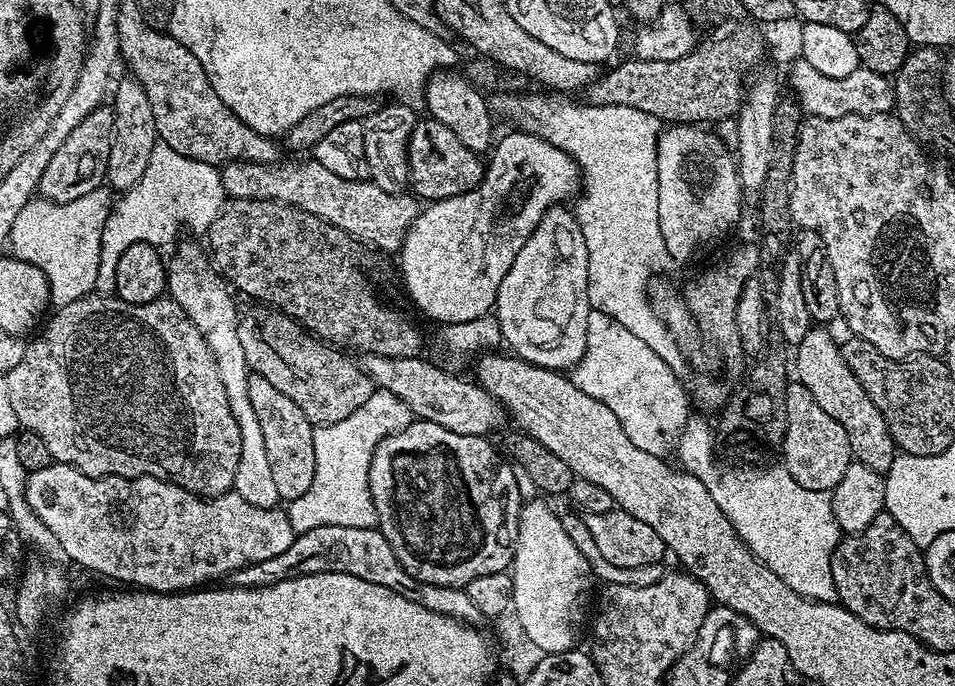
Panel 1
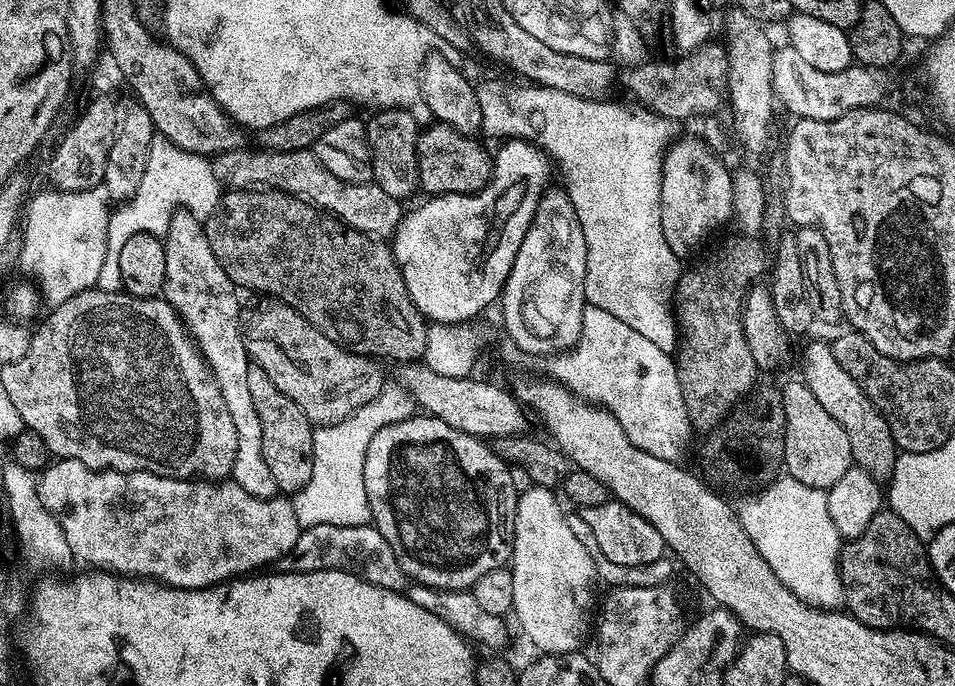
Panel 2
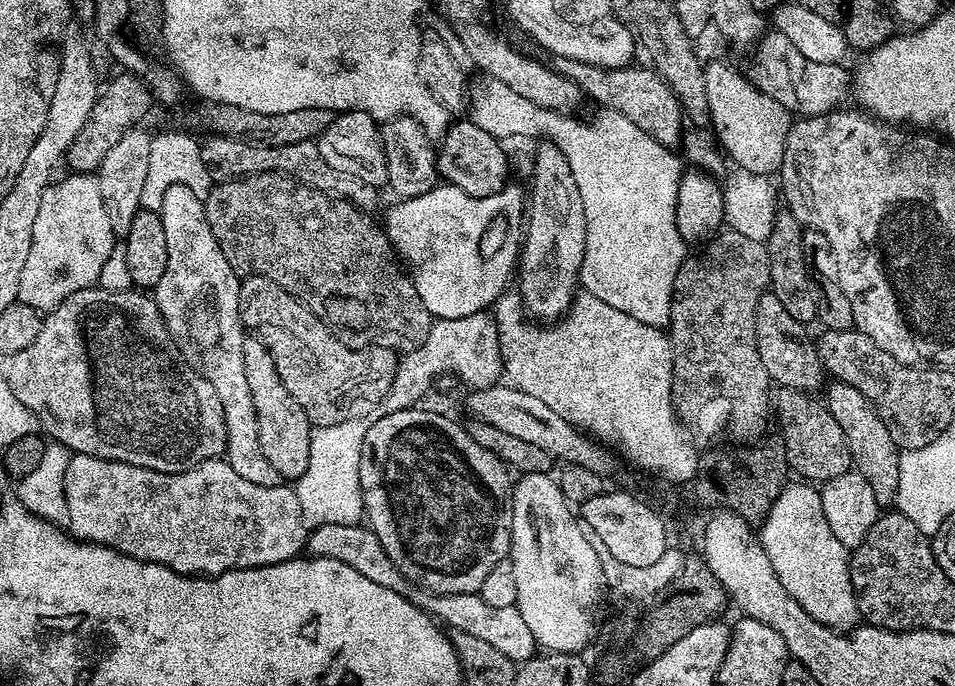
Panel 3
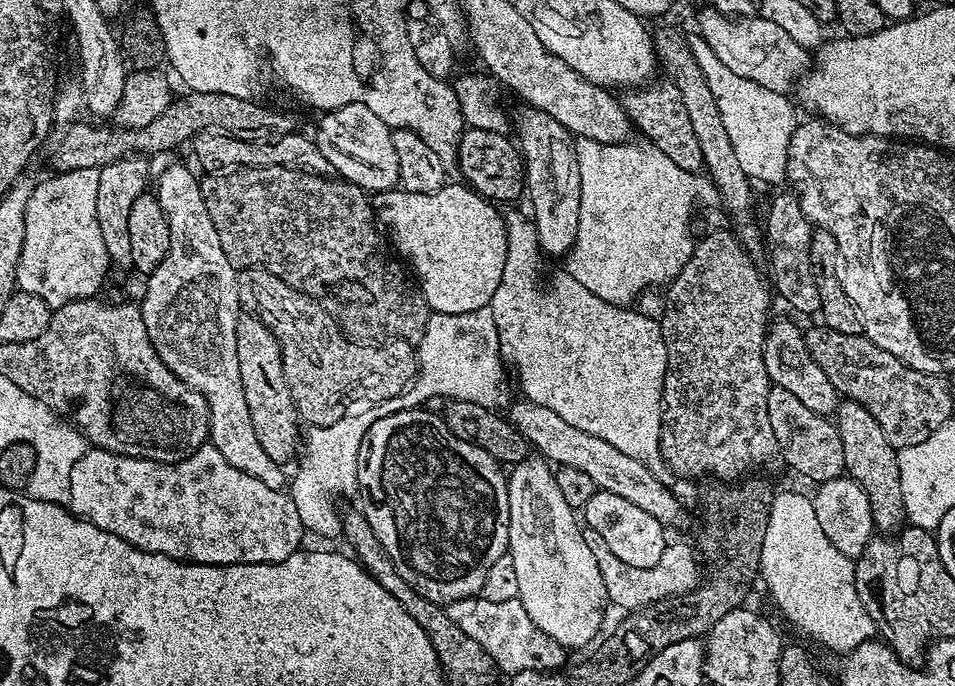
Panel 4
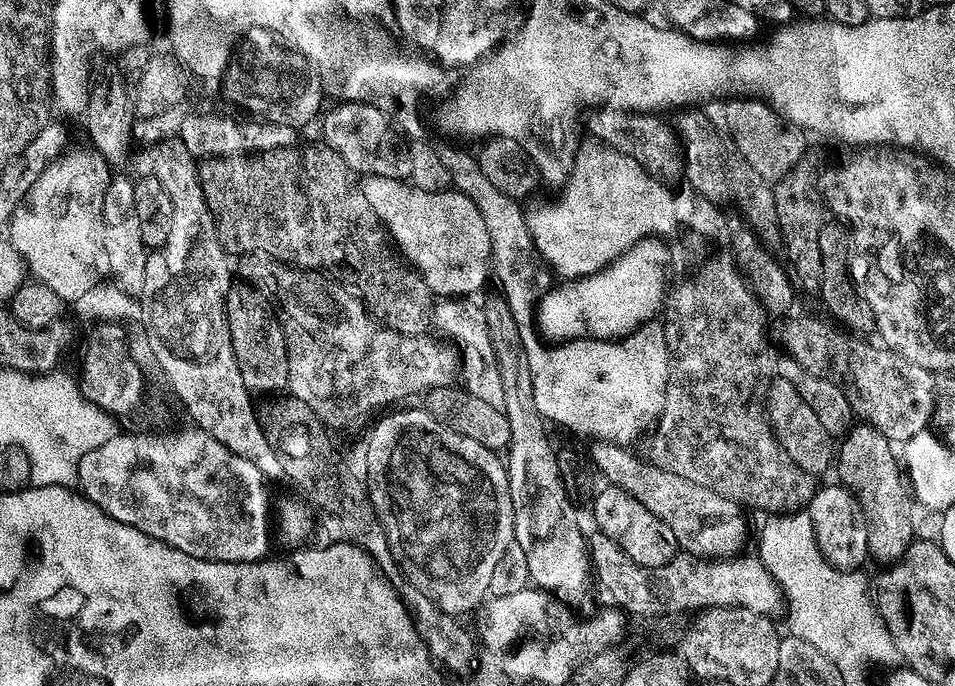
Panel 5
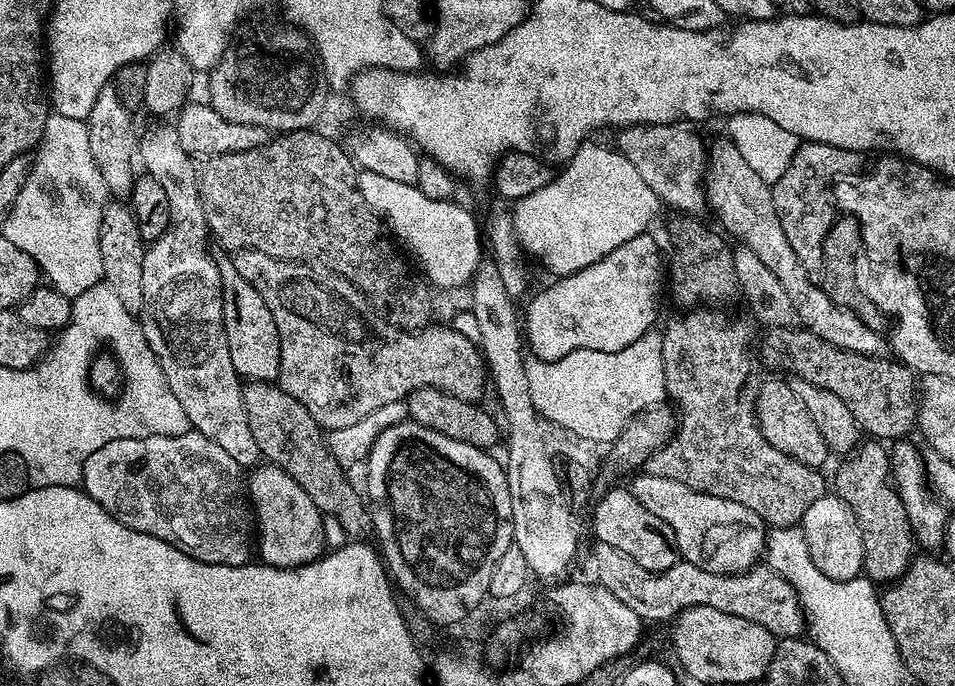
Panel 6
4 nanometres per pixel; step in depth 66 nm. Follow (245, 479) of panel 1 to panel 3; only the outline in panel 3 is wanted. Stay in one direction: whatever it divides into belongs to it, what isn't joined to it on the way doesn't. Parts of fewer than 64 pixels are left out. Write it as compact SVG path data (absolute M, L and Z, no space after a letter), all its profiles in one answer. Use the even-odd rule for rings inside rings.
M184 184L170 185L162 198L159 208L162 218L162 230L166 230L166 270L156 283L154 299L164 325L168 328L173 345L178 349L183 363L193 368L218 393L218 402L222 402L222 410L226 418L226 446L224 451L230 466L242 478L254 482L257 486L278 486L281 484L278 470L266 462L266 454L262 454L262 445L258 442L258 418L254 414L254 398L250 398L250 386L246 383L246 362L244 361L244 341L246 329L240 322L240 286L241 277L226 262L218 242L214 238L214 230L210 230L210 222L204 217L204 202Z

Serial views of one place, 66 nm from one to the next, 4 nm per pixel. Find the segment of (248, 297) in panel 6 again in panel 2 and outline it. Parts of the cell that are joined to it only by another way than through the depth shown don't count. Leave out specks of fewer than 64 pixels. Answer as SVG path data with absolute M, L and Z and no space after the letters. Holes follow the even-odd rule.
M249 367L246 383L250 399L254 401L254 410L258 410L258 422L262 422L262 458L266 458L270 474L274 474L276 491L280 494L298 493L306 482L310 482L310 474L314 470L314 425L297 404L290 402L290 398L270 382L270 374L266 374L266 370Z

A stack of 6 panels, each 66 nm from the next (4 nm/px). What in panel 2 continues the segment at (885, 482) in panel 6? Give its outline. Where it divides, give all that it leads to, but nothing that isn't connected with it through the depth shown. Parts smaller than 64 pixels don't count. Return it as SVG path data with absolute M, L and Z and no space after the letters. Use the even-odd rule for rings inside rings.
M826 339L816 340L804 352L804 373L802 379L810 390L814 390L814 398L827 410L831 416L846 430L846 438L850 438L850 450L855 467L866 470L870 478L881 482L892 479L892 471L896 465L898 449L890 434L890 426L886 418L866 398L862 386L838 366L838 358L834 358L832 345Z

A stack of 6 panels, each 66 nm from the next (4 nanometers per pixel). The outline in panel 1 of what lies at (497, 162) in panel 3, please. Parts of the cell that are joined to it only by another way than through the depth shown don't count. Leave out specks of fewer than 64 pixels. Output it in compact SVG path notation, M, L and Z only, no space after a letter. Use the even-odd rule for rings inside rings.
M431 118L421 119L414 128L409 138L408 162L408 184L413 188L411 191L424 202L445 200L477 191L486 179L486 164L477 152L470 150L470 146L466 146L466 142L462 142L454 130Z

